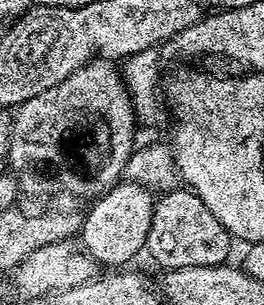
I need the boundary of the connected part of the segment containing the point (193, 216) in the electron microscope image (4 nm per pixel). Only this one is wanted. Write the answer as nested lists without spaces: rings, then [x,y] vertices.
[[[177,186],[170,192],[165,192],[153,203],[152,206],[152,221],[150,222],[150,234],[148,235],[148,242],[146,245],[147,255],[152,255],[158,263],[161,264],[161,269],[167,270],[170,268],[185,268],[186,266],[214,266],[215,264],[225,263],[229,259],[228,251],[234,245],[234,237],[228,233],[226,226],[222,226],[222,222],[218,222],[218,218],[214,218],[214,214],[210,214],[210,210],[206,206],[206,202],[202,202],[202,198],[198,198],[195,192],[189,190],[184,186]]]

